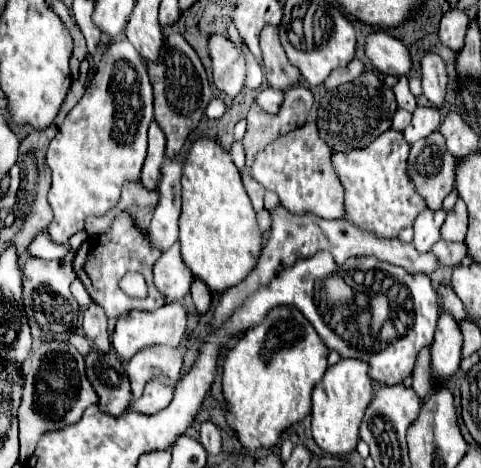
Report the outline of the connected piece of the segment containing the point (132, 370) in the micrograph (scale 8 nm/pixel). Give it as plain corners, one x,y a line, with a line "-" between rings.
148,346
140,350
126,366
126,374
130,378
130,388
132,388
132,398
140,398
146,382
156,376
158,372
166,372
172,378
180,374
182,366
182,352
178,348
156,348

